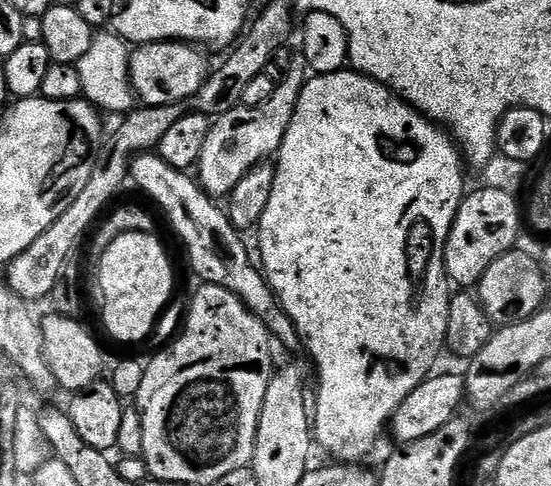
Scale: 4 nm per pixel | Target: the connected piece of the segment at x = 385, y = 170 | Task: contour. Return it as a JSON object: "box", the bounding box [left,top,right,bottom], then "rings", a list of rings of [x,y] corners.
{"box":[256,68,467,464],"rings":[[[343,68],[332,72],[331,74],[314,74],[307,77],[304,88],[300,92],[300,100],[296,104],[296,112],[292,112],[292,124],[288,124],[288,132],[284,132],[284,140],[282,147],[278,149],[276,155],[276,184],[272,184],[272,196],[268,200],[268,208],[264,211],[264,216],[260,220],[256,231],[258,237],[258,250],[256,246],[256,254],[260,259],[260,268],[266,276],[267,282],[273,288],[274,294],[278,297],[286,315],[292,320],[292,324],[298,330],[298,337],[301,345],[306,346],[306,350],[310,353],[310,358],[314,361],[314,366],[318,369],[318,411],[315,409],[312,414],[312,438],[315,443],[318,442],[331,454],[331,459],[337,460],[342,464],[358,464],[366,458],[374,450],[374,445],[378,442],[378,437],[383,433],[387,433],[388,427],[397,414],[398,409],[404,404],[404,400],[408,400],[408,396],[414,391],[421,382],[425,382],[431,377],[432,371],[435,369],[434,361],[438,358],[438,353],[443,353],[446,344],[446,333],[448,332],[448,304],[450,303],[450,295],[452,293],[452,283],[446,276],[446,265],[444,264],[444,248],[446,241],[450,235],[450,229],[454,223],[456,212],[460,208],[462,199],[467,193],[466,186],[466,170],[464,165],[464,155],[457,142],[443,127],[433,123],[429,118],[425,118],[419,110],[410,106],[399,94],[395,94],[389,86],[380,84],[376,79],[369,78],[367,74],[360,74],[353,68]]]}

